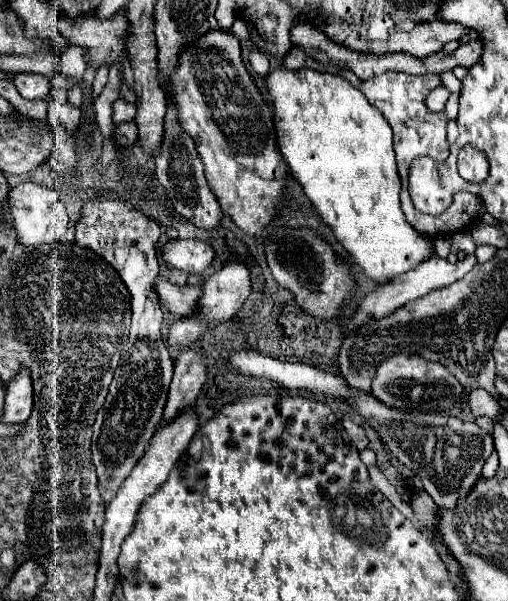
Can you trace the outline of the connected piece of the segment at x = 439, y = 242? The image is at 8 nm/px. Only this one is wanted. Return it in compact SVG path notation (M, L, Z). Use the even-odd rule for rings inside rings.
M437 235L435 237L435 253L439 257L447 257L451 249L451 237L449 235Z

